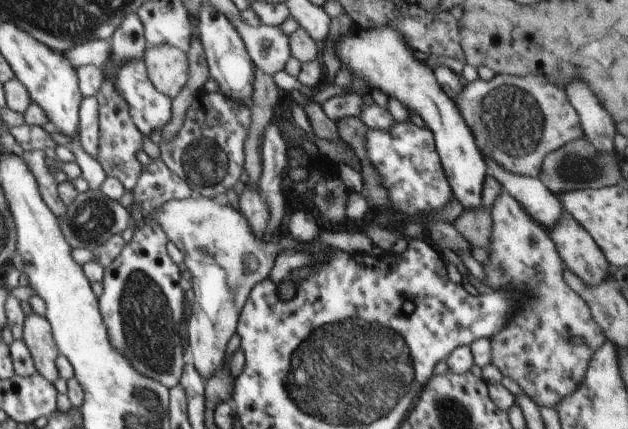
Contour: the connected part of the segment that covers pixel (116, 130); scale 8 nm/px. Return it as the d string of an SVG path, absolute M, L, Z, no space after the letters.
M109 75L101 85L97 96L99 117L98 158L107 177L115 177L128 191L132 191L141 176L143 165L137 159L137 152L143 150L144 135L135 126L130 115L129 103L120 95L116 87L116 78Z

